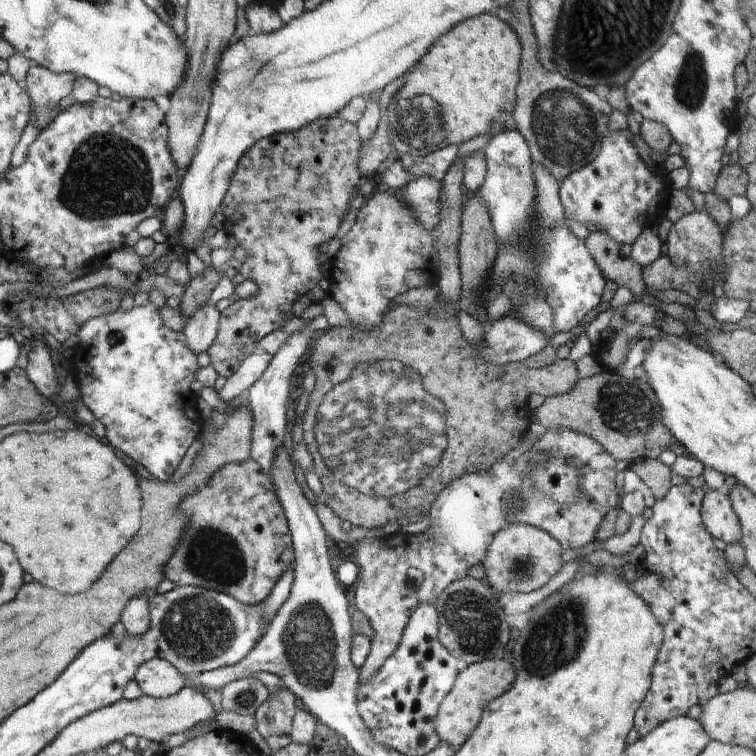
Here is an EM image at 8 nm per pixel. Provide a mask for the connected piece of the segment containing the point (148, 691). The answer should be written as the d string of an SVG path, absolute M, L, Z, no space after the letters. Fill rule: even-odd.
M152 658L144 662L134 674L142 694L153 698L167 698L186 687L187 676L180 674L165 659Z

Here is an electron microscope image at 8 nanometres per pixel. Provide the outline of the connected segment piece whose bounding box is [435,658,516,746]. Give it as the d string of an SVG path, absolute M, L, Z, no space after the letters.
M493 658L470 663L468 668L458 674L454 687L450 690L450 694L446 694L446 698L442 700L438 710L435 726L440 741L452 746L462 746L470 734L473 734L474 728L478 726L488 702L492 702L500 697L500 694L504 694L510 688L510 684L514 682L514 678L516 678L516 674L514 674L512 666L502 660Z

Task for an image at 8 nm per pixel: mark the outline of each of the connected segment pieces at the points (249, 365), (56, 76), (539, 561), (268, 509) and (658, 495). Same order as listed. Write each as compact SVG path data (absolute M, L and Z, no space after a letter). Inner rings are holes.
M261 348L256 350L254 354L246 356L246 358L242 360L242 364L238 366L238 370L227 378L228 380L222 390L218 391L220 400L228 404L230 400L249 390L252 384L260 379L264 370L268 368L270 360L271 355Z
M32 64L26 76L26 92L32 100L33 120L40 131L57 118L60 101L73 93L75 80L76 76L72 74L54 73Z
M512 523L494 534L482 565L496 594L530 593L547 584L562 569L562 558L562 548L550 534L534 526Z
M254 458L222 466L208 478L202 490L182 498L178 508L186 516L188 526L174 555L162 570L164 578L174 584L216 590L228 594L241 604L256 606L270 596L278 578L282 578L288 568L293 568L294 549L284 510L270 478L262 472Z
M642 458L630 464L629 468L652 490L656 500L662 500L664 495L670 492L674 471L672 467L663 464L660 459Z

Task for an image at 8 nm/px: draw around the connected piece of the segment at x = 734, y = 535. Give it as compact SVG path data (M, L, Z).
M710 490L704 493L702 498L702 506L700 506L700 516L706 531L714 538L723 540L726 545L741 542L741 529L738 516L734 513L729 496L724 490Z

